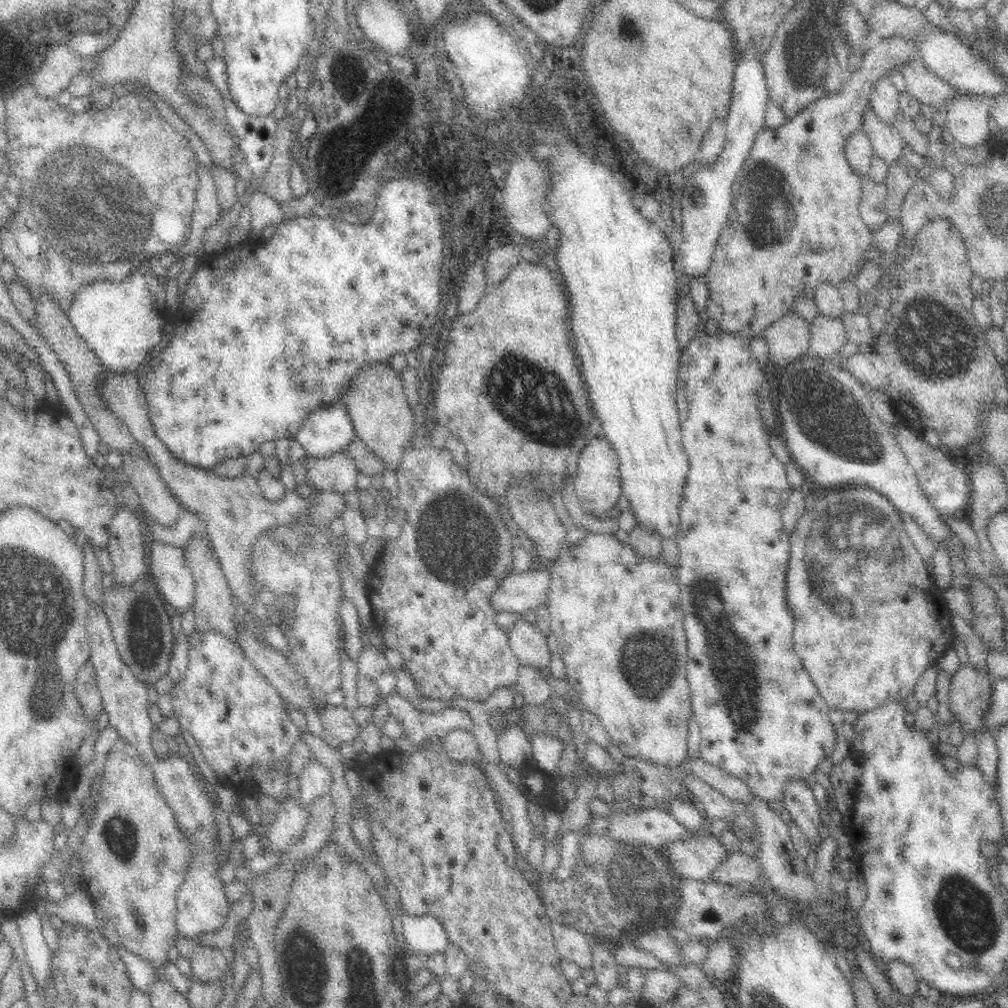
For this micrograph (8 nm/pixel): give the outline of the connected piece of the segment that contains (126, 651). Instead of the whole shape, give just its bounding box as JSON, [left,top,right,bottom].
[102,575,174,684]

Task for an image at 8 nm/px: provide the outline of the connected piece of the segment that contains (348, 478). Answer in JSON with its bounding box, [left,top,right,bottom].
[303,450,359,495]

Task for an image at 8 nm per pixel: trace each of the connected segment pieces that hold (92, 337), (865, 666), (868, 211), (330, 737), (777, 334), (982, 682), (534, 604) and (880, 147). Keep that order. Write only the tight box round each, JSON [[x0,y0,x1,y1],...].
[[66,271,168,372],[784,488,954,714],[858,174,886,228],[318,705,363,747],[760,312,810,368],[949,665,991,730],[490,567,551,616],[861,104,904,164]]

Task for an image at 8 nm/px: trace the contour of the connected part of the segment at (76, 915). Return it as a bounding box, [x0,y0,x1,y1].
[50,891,103,933]

